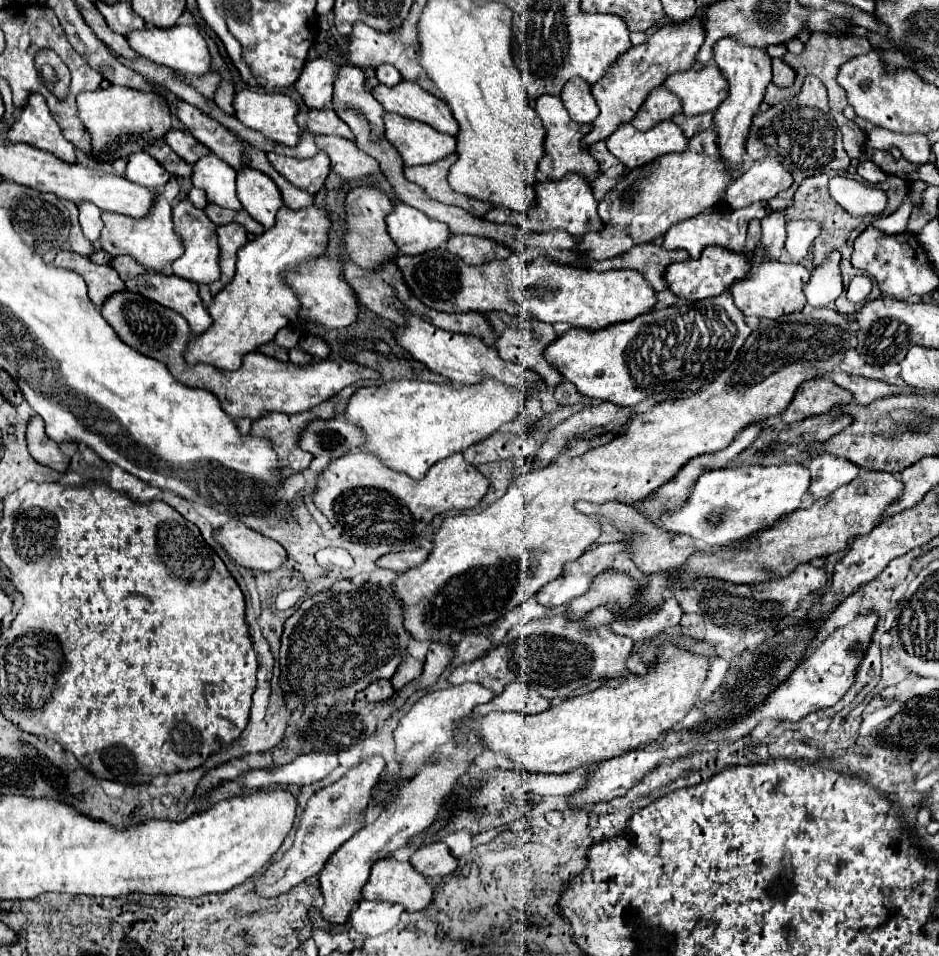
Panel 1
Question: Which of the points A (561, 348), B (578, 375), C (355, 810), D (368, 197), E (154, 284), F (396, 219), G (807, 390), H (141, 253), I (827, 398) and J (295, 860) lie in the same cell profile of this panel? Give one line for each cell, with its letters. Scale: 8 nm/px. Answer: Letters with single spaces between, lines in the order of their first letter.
A B
C J
D
E
F
G I
H

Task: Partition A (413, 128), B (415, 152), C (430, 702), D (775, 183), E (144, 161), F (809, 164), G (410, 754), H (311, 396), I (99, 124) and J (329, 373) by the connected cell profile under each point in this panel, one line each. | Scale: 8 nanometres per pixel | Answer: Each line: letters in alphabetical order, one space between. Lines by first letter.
A B
C G
D
E
F
H J
I

